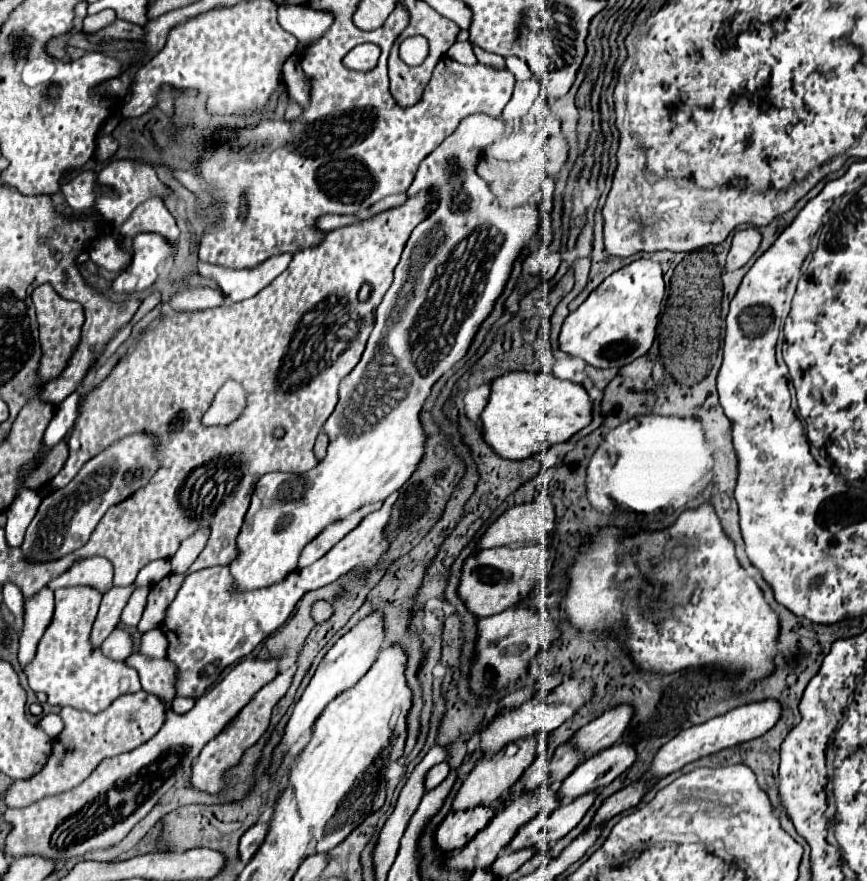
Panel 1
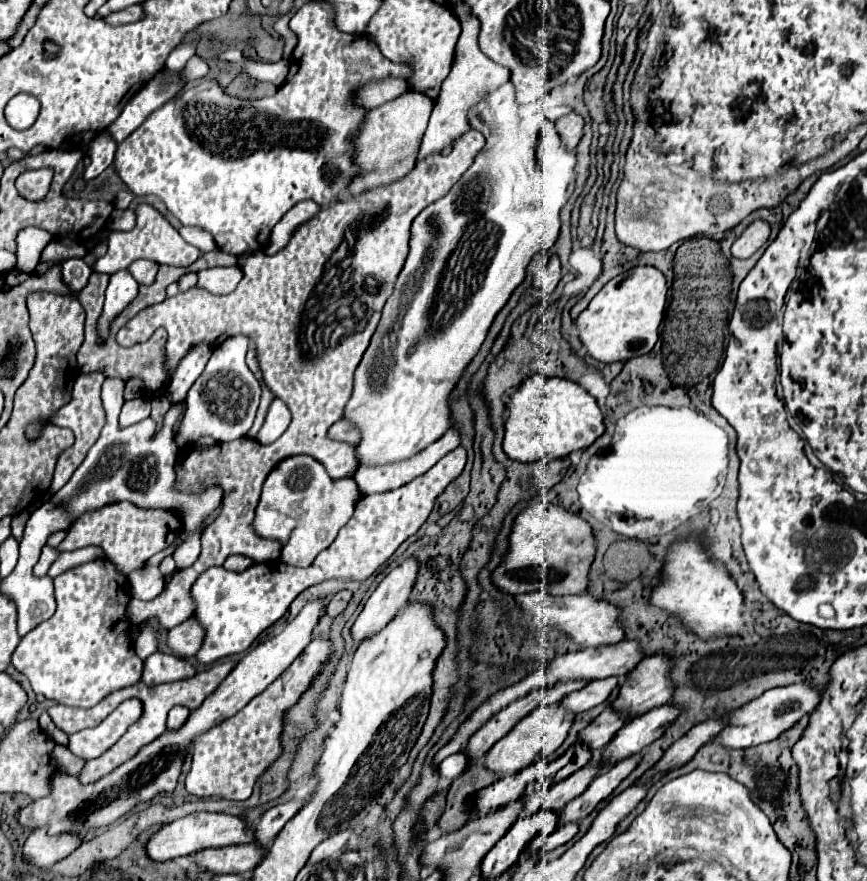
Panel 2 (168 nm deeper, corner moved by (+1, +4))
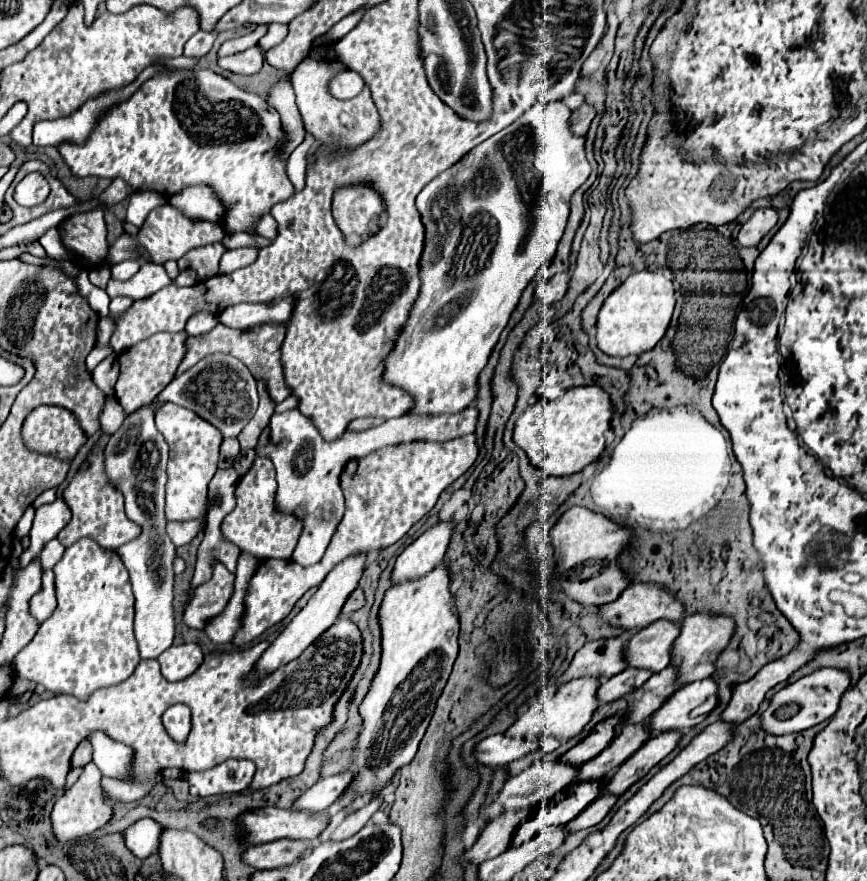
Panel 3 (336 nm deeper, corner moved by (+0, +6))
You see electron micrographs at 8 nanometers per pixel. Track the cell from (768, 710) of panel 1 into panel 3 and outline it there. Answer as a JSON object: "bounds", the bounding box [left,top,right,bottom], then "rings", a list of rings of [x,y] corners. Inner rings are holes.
{"bounds":[762,668,850,734],"rings":[[[836,668],[816,670],[774,694],[774,698],[768,702],[768,706],[762,712],[762,728],[772,734],[790,734],[812,728],[834,716],[840,698],[848,690],[848,686],[850,686],[850,674],[846,670],[836,670]]]}

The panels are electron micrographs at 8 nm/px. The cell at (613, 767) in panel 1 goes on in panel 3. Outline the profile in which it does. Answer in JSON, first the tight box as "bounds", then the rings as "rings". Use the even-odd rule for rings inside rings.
{"bounds":[648,678,718,730],"rings":[[[712,678],[682,686],[664,706],[650,716],[648,728],[666,730],[690,730],[700,724],[718,704],[718,682]]]}

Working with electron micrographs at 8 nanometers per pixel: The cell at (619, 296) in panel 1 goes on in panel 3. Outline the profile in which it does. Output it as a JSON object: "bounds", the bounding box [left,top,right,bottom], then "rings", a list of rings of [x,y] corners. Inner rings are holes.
{"bounds":[596,272,676,356],"rings":[[[636,272],[620,288],[616,288],[604,302],[598,322],[596,340],[608,356],[630,356],[652,350],[668,330],[676,306],[674,286],[660,272]]]}

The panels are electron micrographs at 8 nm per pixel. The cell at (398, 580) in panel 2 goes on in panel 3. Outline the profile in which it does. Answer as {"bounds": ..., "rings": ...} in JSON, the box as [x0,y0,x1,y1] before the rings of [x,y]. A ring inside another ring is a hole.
{"bounds":[392,520,454,584],"rings":[[[440,520],[418,536],[398,558],[392,572],[392,584],[400,580],[414,580],[430,572],[444,560],[448,544],[454,534],[454,520]]]}

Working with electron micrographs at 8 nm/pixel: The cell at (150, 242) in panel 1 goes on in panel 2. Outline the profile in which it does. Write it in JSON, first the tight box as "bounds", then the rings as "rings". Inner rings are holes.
{"bounds":[98,269,138,342],"rings":[[[127,269],[119,270],[110,276],[110,282],[105,292],[103,312],[98,320],[98,333],[101,342],[106,340],[109,335],[109,324],[137,296],[138,289],[138,282]]]}

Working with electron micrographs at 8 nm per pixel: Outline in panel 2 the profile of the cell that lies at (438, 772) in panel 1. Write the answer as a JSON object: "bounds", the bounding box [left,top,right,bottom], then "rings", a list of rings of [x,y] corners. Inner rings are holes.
{"bounds":[439,752,467,780],"rings":[[[457,752],[439,764],[439,776],[443,780],[455,780],[465,772],[465,768],[467,768],[467,756],[463,752]]]}

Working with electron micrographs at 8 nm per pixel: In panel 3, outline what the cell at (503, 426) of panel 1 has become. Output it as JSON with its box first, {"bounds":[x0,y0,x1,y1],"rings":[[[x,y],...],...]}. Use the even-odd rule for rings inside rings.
{"bounds":[514,386,614,476],"rings":[[[598,386],[570,388],[558,400],[540,400],[530,406],[514,428],[514,442],[528,454],[530,462],[536,464],[550,476],[572,476],[582,472],[588,464],[596,462],[606,448],[606,430],[614,416],[610,396]]]}

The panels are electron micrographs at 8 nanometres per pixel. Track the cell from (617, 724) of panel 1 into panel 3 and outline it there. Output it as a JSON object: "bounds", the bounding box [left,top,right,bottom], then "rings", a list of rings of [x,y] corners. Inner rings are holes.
{"bounds":[672,612,734,684],"rings":[[[700,612],[684,618],[682,632],[674,642],[674,656],[672,656],[672,664],[678,666],[678,682],[690,684],[694,680],[712,676],[714,660],[718,660],[720,652],[728,648],[732,634],[734,634],[734,622],[728,616],[714,616],[710,612]]]}

